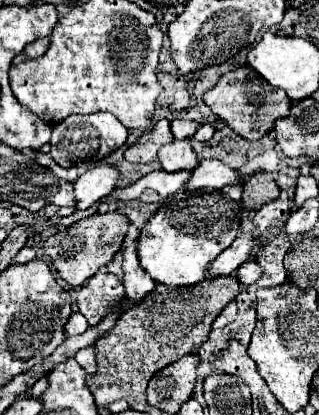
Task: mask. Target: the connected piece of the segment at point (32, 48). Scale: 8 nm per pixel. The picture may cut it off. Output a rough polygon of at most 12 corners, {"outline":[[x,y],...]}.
{"outline":[[38,38],[24,48],[26,58],[40,58],[50,38]]}

